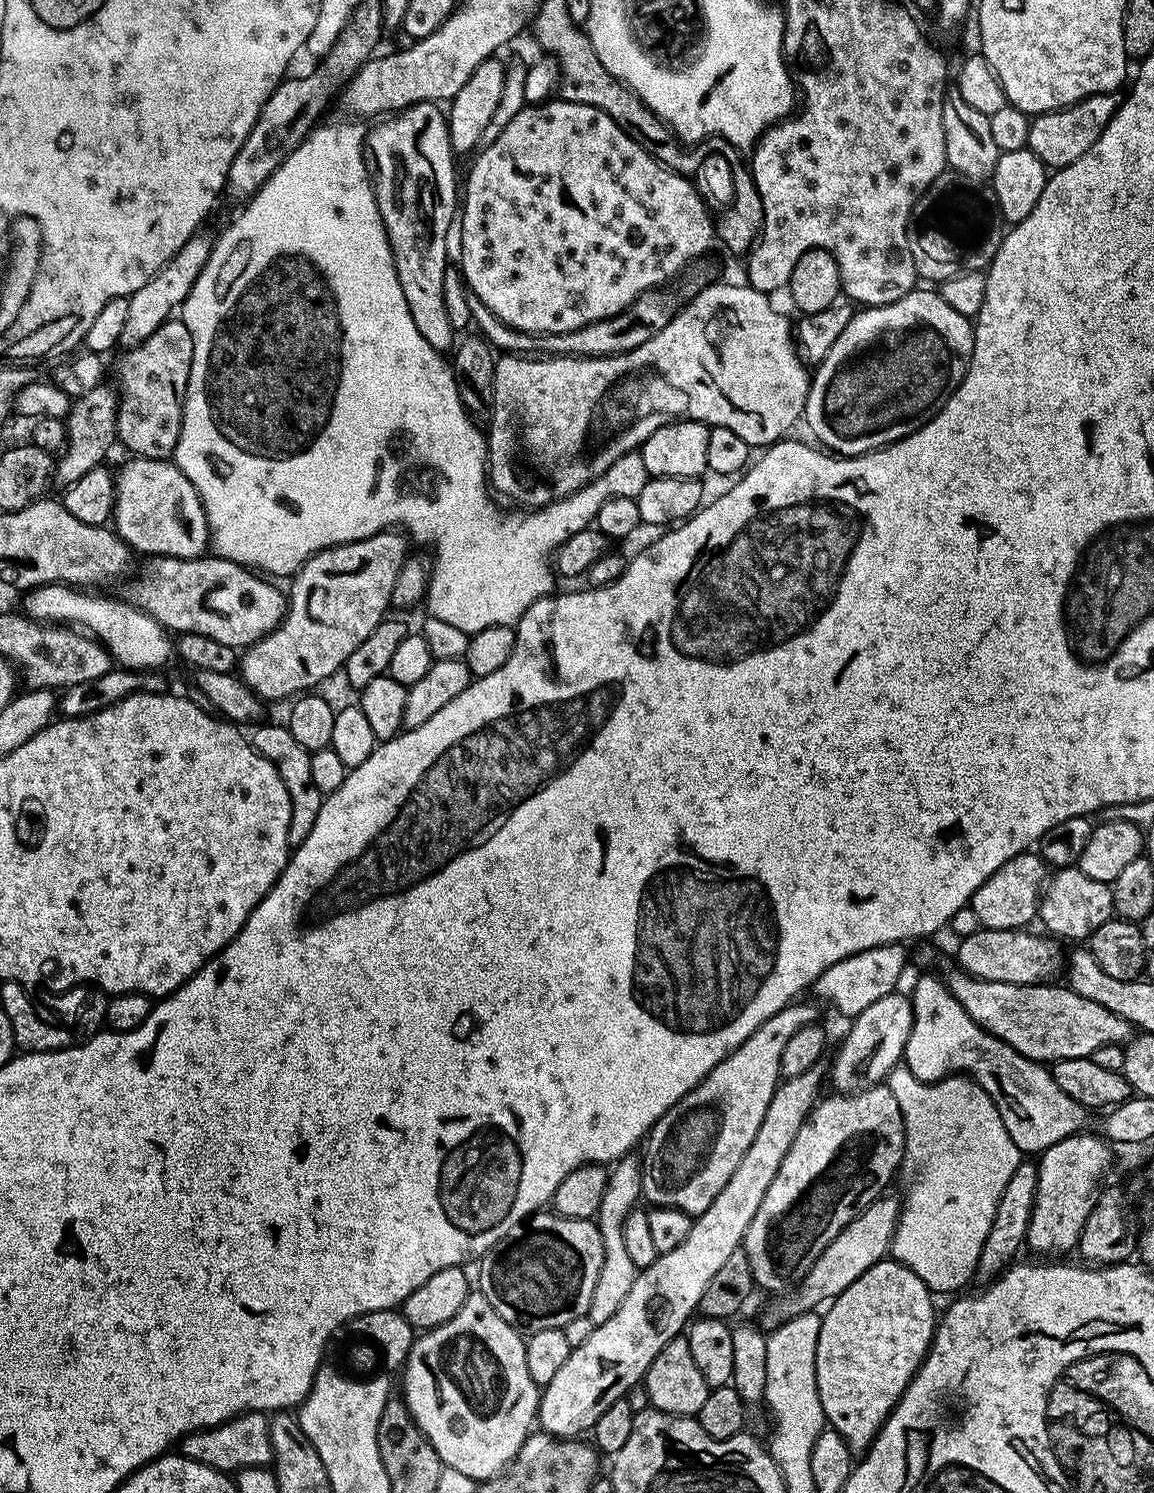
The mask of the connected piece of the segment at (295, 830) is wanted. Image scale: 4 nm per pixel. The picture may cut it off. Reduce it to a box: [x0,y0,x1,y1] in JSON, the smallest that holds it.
[250,722,325,848]

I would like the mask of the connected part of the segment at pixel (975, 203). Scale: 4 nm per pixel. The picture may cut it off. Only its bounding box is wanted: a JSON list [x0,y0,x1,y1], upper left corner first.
[908,170,1004,282]

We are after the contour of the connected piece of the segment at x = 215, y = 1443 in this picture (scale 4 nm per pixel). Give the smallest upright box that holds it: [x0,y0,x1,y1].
[178,1412,273,1474]

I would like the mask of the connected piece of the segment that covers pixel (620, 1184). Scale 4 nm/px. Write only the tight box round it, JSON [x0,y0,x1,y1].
[587,1154,642,1326]

